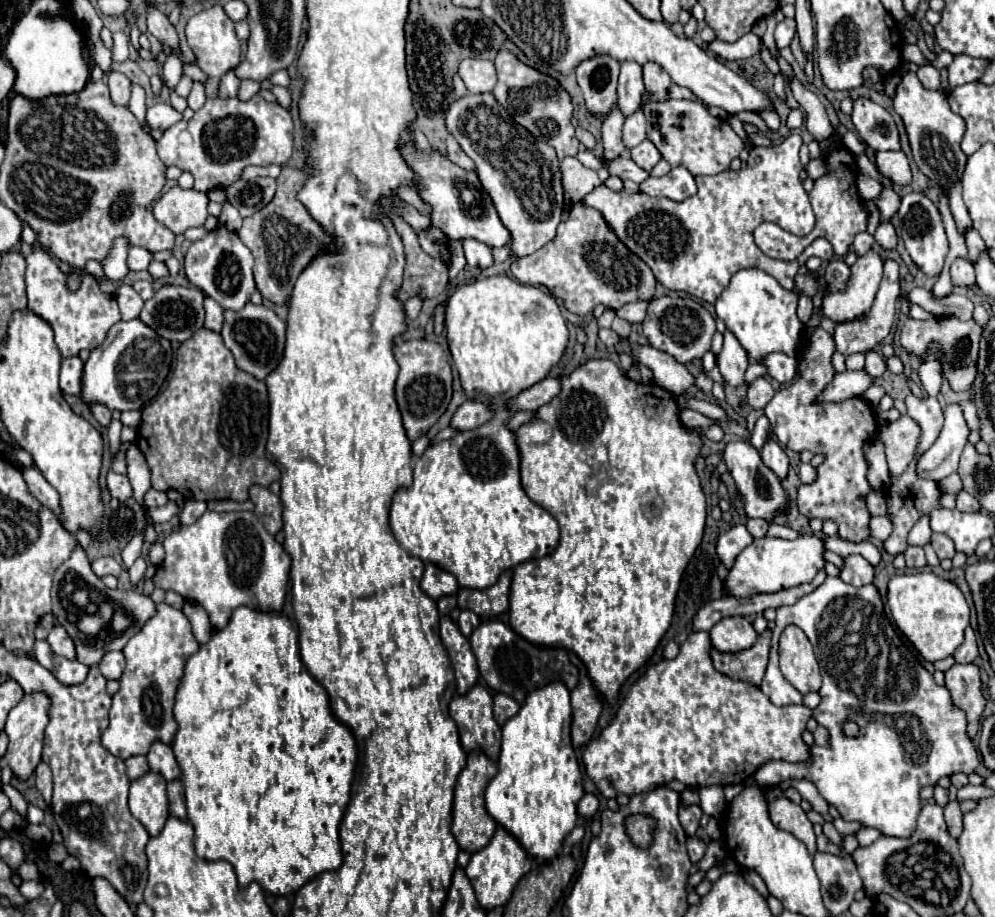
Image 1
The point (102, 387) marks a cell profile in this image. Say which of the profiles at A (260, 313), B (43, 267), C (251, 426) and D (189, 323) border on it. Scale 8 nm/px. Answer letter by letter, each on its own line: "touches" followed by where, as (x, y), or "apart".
A: apart
B: touches (106, 335)
C: touches (163, 383)
D: touches (154, 330)

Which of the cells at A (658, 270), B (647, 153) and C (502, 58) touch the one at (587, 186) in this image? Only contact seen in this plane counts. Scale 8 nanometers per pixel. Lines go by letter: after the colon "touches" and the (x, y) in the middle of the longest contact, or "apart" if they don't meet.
A: touches (590, 191)
B: apart
C: touches (567, 156)

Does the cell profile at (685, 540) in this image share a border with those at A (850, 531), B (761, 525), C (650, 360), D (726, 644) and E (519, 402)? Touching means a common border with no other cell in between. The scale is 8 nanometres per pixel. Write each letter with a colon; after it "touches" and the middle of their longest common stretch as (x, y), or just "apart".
A: apart
B: apart
C: touches (665, 389)
D: apart
E: touches (552, 397)

